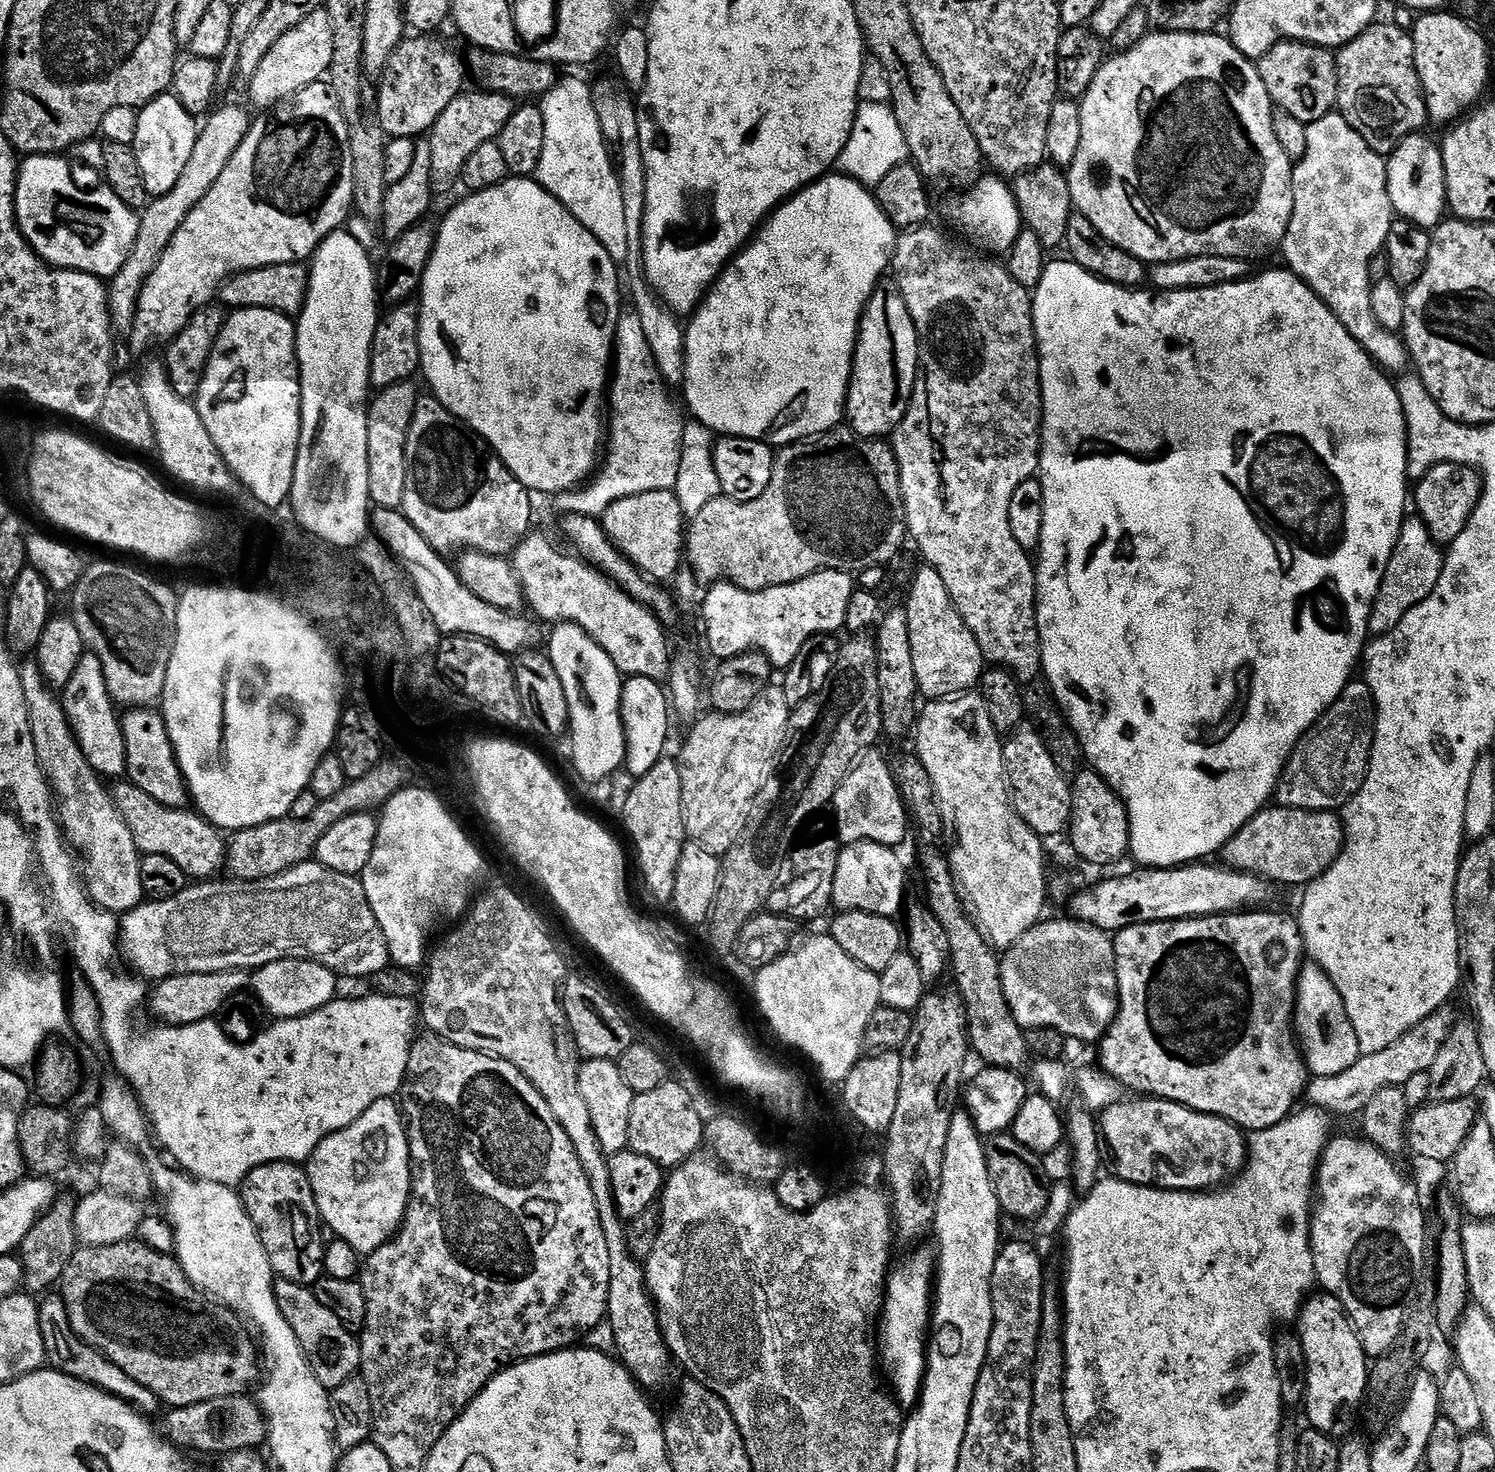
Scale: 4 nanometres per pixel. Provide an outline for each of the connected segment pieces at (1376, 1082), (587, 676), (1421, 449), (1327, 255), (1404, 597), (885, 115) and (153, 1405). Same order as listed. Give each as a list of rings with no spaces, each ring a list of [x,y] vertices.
[[[1447,1004],[1420,1020],[1418,1025],[1380,1051],[1363,1053],[1350,1069],[1340,1075],[1313,1077],[1306,1089],[1307,1101],[1313,1107],[1336,1114],[1360,1114],[1373,1095],[1386,1086],[1404,1086],[1416,1077],[1425,1075],[1438,1057],[1438,1052],[1456,1023],[1453,1005]]]
[[[560,622],[551,630],[552,636],[550,632],[546,640],[546,655],[558,678],[564,676],[564,680],[572,680],[572,676],[580,676],[580,680],[584,680],[584,696],[588,696],[588,704],[596,708],[596,716],[592,716],[596,724],[592,724],[592,728],[576,728],[576,748],[570,752],[570,756],[580,756],[580,752],[592,752],[592,748],[596,748],[596,756],[588,756],[584,764],[604,764],[600,772],[588,772],[588,776],[601,776],[607,781],[604,772],[608,773],[608,764],[612,764],[612,760],[625,763],[620,756],[608,756],[608,748],[612,748],[612,744],[616,744],[616,752],[620,752],[620,731],[624,729],[620,716],[620,695],[625,681],[611,655],[578,624]]]
[[[1415,375],[1406,376],[1396,384],[1407,422],[1408,458],[1407,474],[1414,482],[1420,481],[1430,469],[1441,463],[1460,463],[1460,448],[1464,444],[1462,432],[1476,432],[1476,425],[1459,424],[1450,419],[1438,406],[1433,396]]]
[[[1337,112],[1328,113],[1318,122],[1307,125],[1306,132],[1305,156],[1295,163],[1292,171],[1294,210],[1280,254],[1283,254],[1287,262],[1287,269],[1308,284],[1340,322],[1346,322],[1346,302],[1340,300],[1338,286],[1348,282],[1348,266],[1367,262],[1368,256],[1376,258],[1383,251],[1394,221],[1387,186],[1387,161],[1381,153],[1370,149],[1365,138],[1350,128],[1343,116]]]
[[[1419,515],[1405,517],[1399,540],[1395,544],[1394,553],[1387,563],[1386,574],[1379,586],[1378,598],[1371,608],[1368,633],[1373,637],[1382,636],[1393,629],[1415,605],[1425,601],[1437,585],[1438,578],[1444,569],[1445,553],[1434,542],[1424,521]]]
[[[862,102],[857,107],[851,137],[837,163],[843,175],[852,177],[865,187],[876,188],[891,170],[907,161],[909,154],[896,112],[888,104]]]
[[[45,1295],[39,1301],[42,1338],[48,1351],[47,1363],[57,1372],[64,1372],[68,1376],[72,1376],[74,1380],[92,1384],[120,1400],[128,1401],[133,1408],[145,1414],[153,1414],[152,1412],[162,1408],[162,1401],[151,1390],[138,1382],[134,1382],[134,1378],[130,1378],[130,1374],[126,1374],[121,1368],[114,1366],[114,1362],[110,1362],[101,1356],[95,1348],[90,1347],[86,1341],[78,1338],[78,1334],[70,1326],[70,1314],[64,1305],[65,1297],[52,1295]]]

